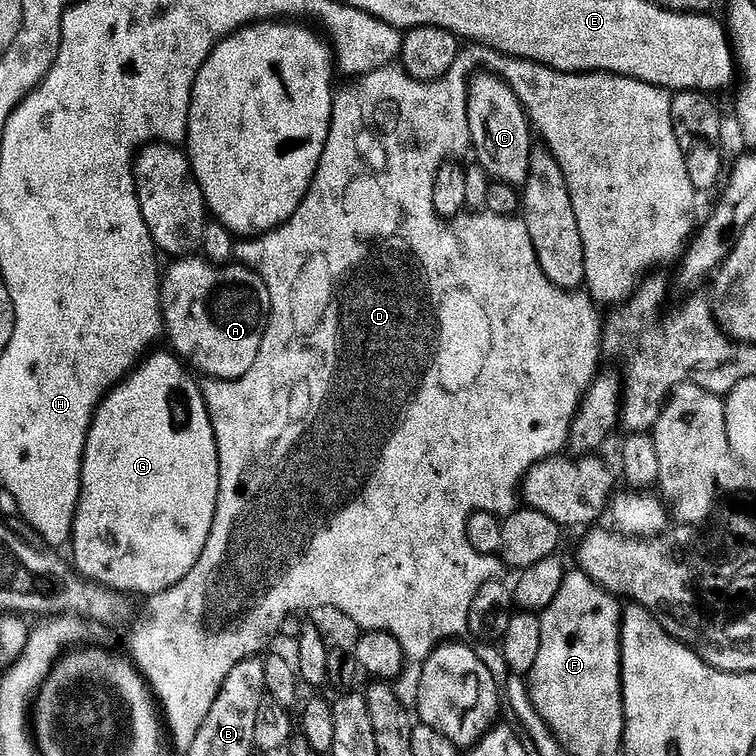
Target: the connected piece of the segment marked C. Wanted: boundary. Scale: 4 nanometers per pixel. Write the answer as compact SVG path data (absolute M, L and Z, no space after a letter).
M487 70L471 77L468 86L468 121L471 151L476 152L475 163L481 164L493 181L501 180L518 190L523 189L530 174L534 129L522 102L507 80Z

